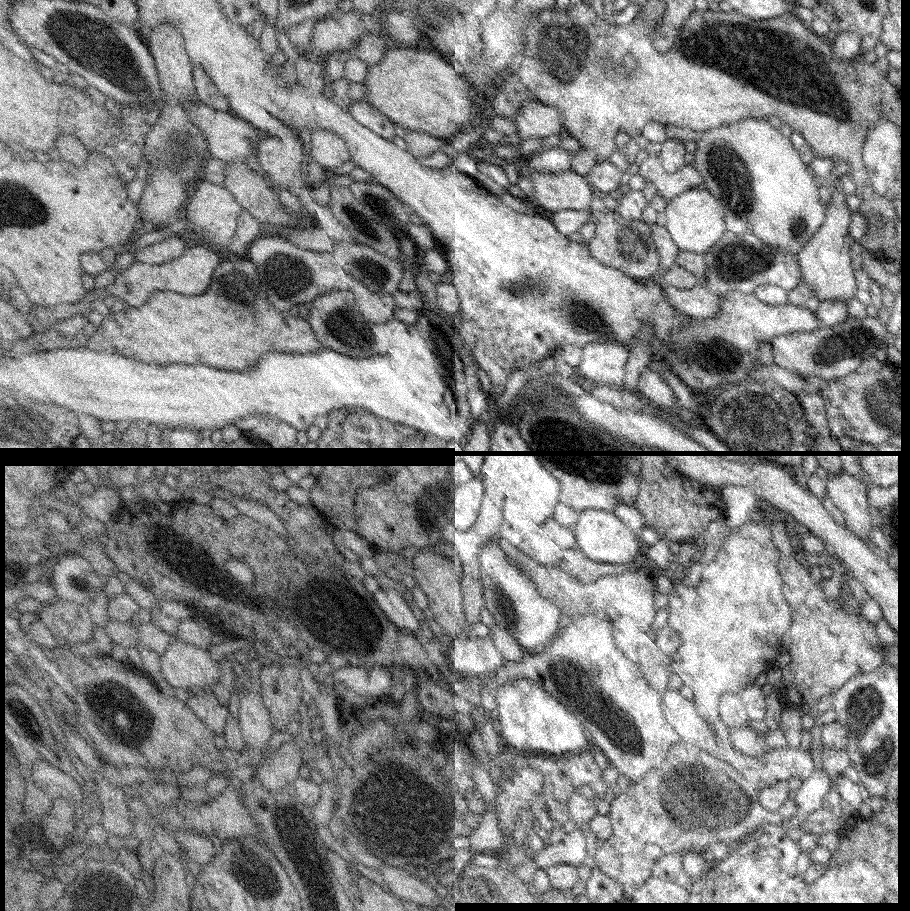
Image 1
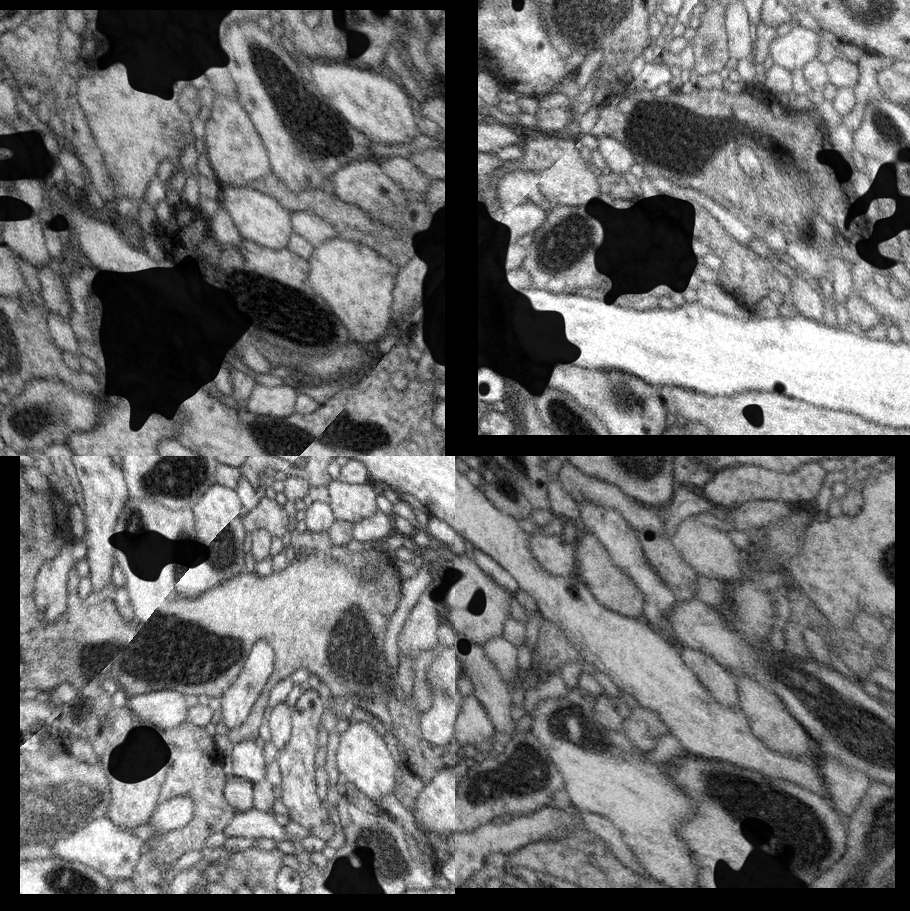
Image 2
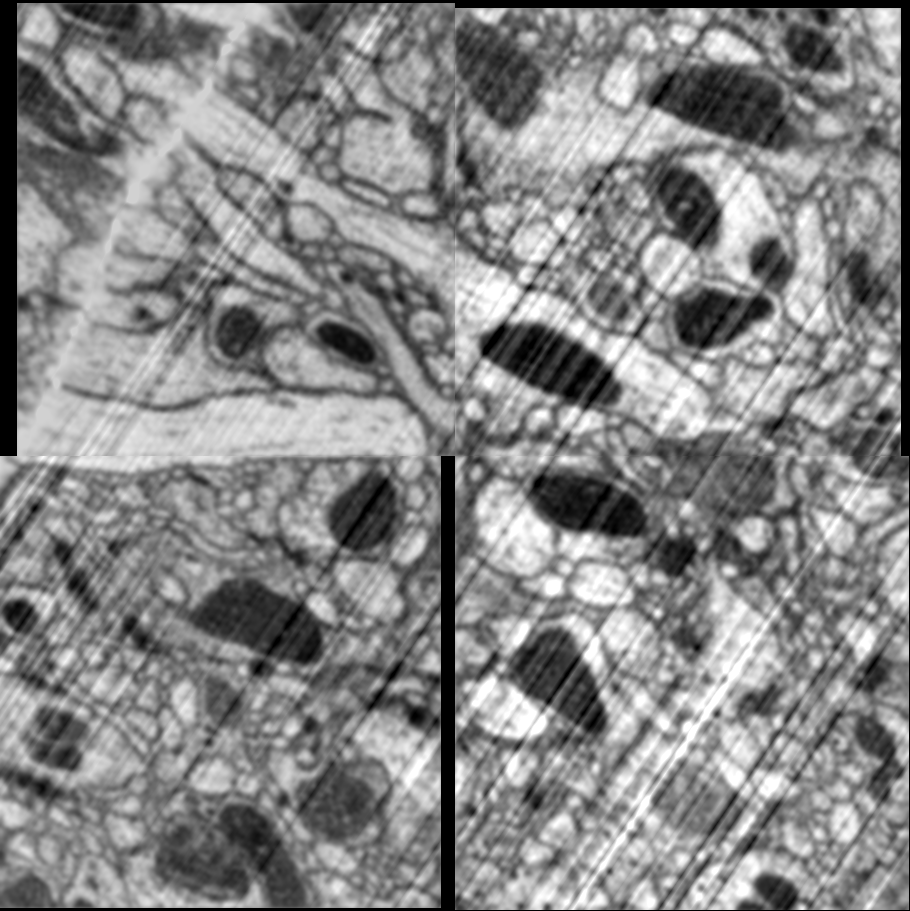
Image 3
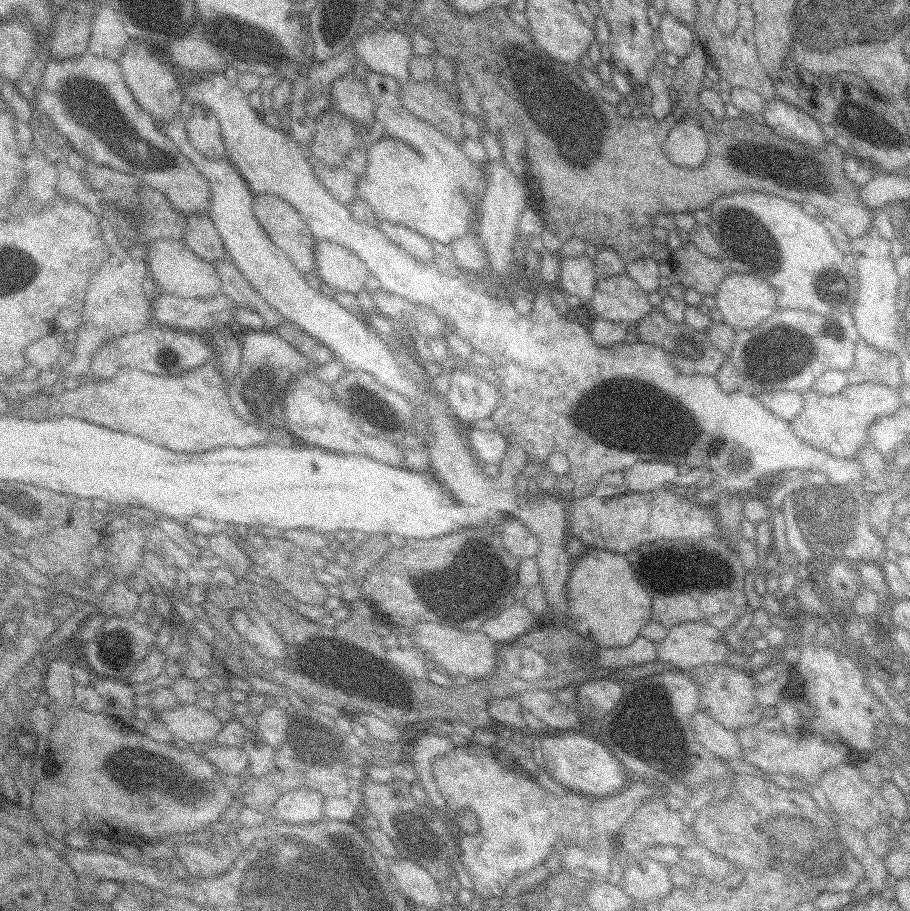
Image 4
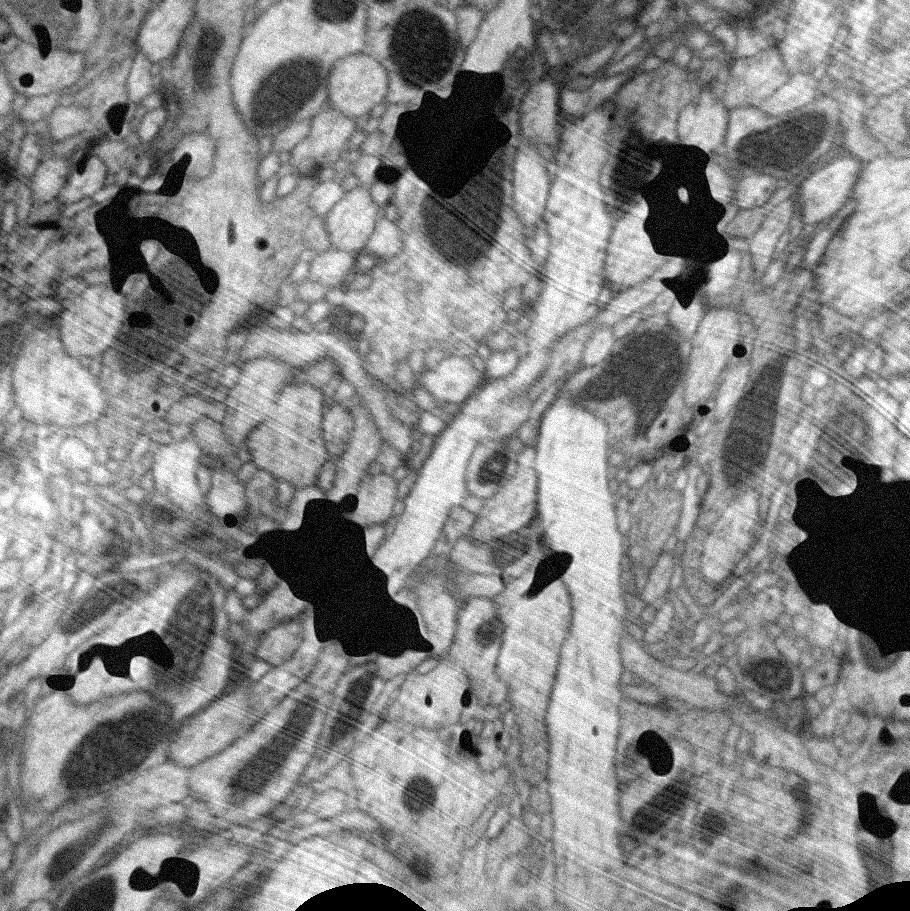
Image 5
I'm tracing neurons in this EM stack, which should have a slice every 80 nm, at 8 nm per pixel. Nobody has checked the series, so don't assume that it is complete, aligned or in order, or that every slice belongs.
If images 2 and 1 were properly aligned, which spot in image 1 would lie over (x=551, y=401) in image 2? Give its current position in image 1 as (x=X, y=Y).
(x=384, y=285)

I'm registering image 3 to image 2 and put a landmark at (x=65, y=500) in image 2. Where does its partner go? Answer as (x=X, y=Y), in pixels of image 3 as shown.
(x=850, y=295)

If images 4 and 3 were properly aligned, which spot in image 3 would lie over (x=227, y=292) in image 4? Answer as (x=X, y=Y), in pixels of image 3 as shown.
(x=197, y=251)

